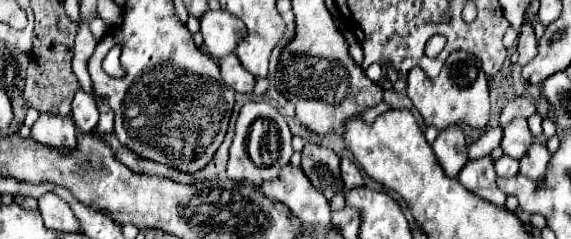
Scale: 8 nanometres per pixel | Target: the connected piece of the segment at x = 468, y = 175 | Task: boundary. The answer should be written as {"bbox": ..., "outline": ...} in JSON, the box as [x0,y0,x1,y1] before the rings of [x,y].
{"bbox":[458,156,506,206],"outline":[[[484,156],[482,160],[470,160],[458,174],[460,184],[474,192],[476,196],[488,200],[490,204],[504,206],[506,194],[496,186],[496,172],[494,172],[494,160],[490,156]]]}

